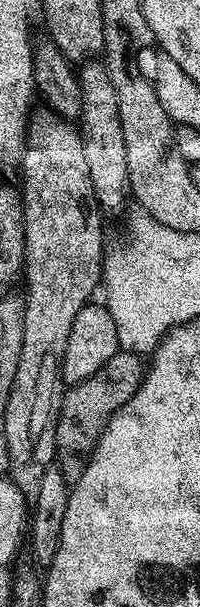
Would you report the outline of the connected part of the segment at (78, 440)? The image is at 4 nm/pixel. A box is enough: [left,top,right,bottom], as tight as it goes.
[55,351,145,486]

